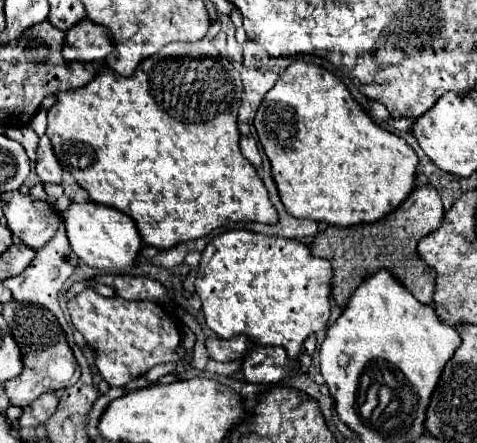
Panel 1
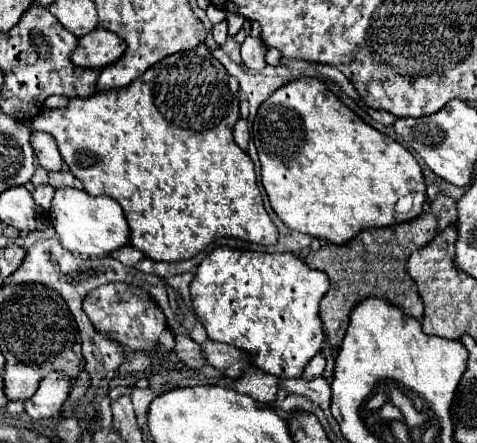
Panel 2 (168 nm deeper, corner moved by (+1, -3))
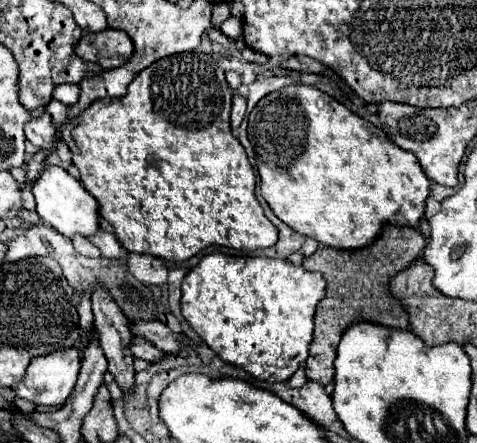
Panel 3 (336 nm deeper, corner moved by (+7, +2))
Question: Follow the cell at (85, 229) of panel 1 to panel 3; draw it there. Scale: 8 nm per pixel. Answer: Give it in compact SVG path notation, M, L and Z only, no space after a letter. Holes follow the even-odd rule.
M46 166L38 180L32 186L32 194L36 198L36 212L40 214L42 220L46 220L50 226L54 226L60 234L72 236L72 234L82 234L82 236L92 236L98 228L98 202L96 198L84 190L80 180L72 178L64 168L60 166Z

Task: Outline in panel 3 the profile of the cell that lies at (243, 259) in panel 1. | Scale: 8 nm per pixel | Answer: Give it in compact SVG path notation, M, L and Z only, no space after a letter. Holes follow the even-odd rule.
M208 254L208 256L204 256L204 258L202 258L202 260L200 260L200 264L198 264L198 266L196 266L196 268L192 268L192 270L190 270L190 272L188 272L188 274L186 274L186 278L184 278L184 282L182 282L182 300L180 300L180 310L182 310L182 316L184 316L184 320L186 320L186 322L188 322L188 324L190 324L190 328L192 328L192 330L194 330L194 332L196 332L196 334L198 334L198 336L200 336L200 338L202 338L202 342L206 342L206 344L208 344L208 346L210 346L210 348L212 348L212 350L214 350L214 354L216 354L216 356L218 356L218 358L222 358L222 360L224 360L224 362L228 362L228 364L232 364L232 366L236 366L236 368L242 368L242 370L246 370L246 372L248 372L248 374L250 374L250 376L254 376L254 378L256 378L256 380L266 380L266 382L286 382L286 380L288 380L288 378L290 378L290 376L292 376L292 374L294 374L294 372L296 372L296 370L298 370L298 368L300 368L300 366L302 366L302 364L304 364L304 362L306 362L306 358L308 358L308 348L310 348L310 342L312 342L312 320L314 320L314 312L316 312L316 304L318 304L318 302L320 302L320 300L322 300L322 298L324 298L324 292L326 292L326 282L324 282L324 278L322 278L322 276L320 276L320 274L316 274L316 272L308 272L308 270L304 270L304 268L302 268L302 266L294 266L294 264L290 264L290 262L288 262L288 260L274 260L274 258L242 258L242 256L226 256L226 254ZM278 370L288 370L288 378L276 378L276 380L272 380L272 378L270 378L270 376L272 376L272 374L276 374L276 372L278 372Z

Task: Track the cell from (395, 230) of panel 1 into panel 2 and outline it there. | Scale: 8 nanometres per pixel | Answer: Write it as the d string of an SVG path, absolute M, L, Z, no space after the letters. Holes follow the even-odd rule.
M422 213L416 219L400 225L390 225L382 229L368 229L344 245L326 243L318 251L306 255L306 263L312 269L320 269L330 277L330 289L320 301L320 317L326 341L332 349L338 349L348 327L348 315L356 303L366 297L382 297L396 307L402 307L404 313L420 319L424 313L422 297L414 279L406 273L406 263L410 253L424 247L438 229L438 219L432 213Z

